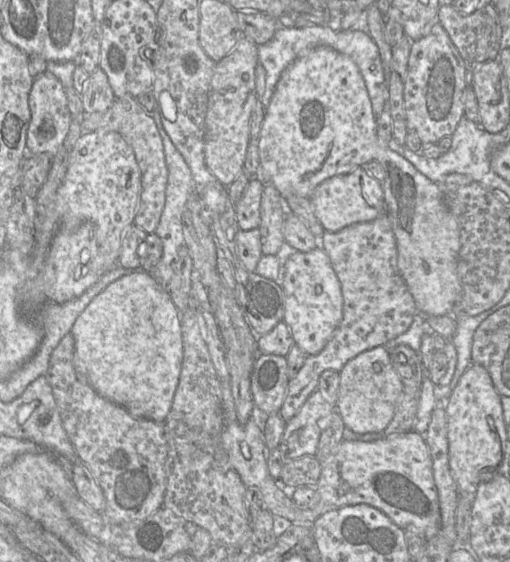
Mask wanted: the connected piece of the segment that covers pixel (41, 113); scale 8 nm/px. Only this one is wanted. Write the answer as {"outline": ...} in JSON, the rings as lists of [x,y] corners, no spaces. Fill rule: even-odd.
{"outline":[[[45,71],[33,78],[28,103],[31,118],[27,130],[26,155],[45,153],[53,158],[63,145],[72,122],[64,87],[52,73]]]}

